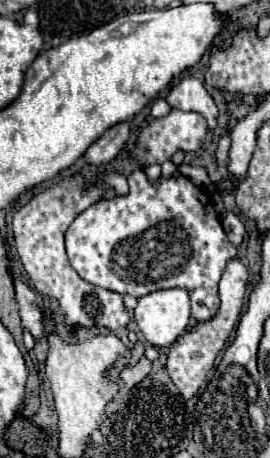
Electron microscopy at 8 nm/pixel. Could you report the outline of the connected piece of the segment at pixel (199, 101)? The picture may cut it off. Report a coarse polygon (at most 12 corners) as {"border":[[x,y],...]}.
{"border":[[185,76],[165,100],[205,116],[217,128],[217,106],[203,82]]}

